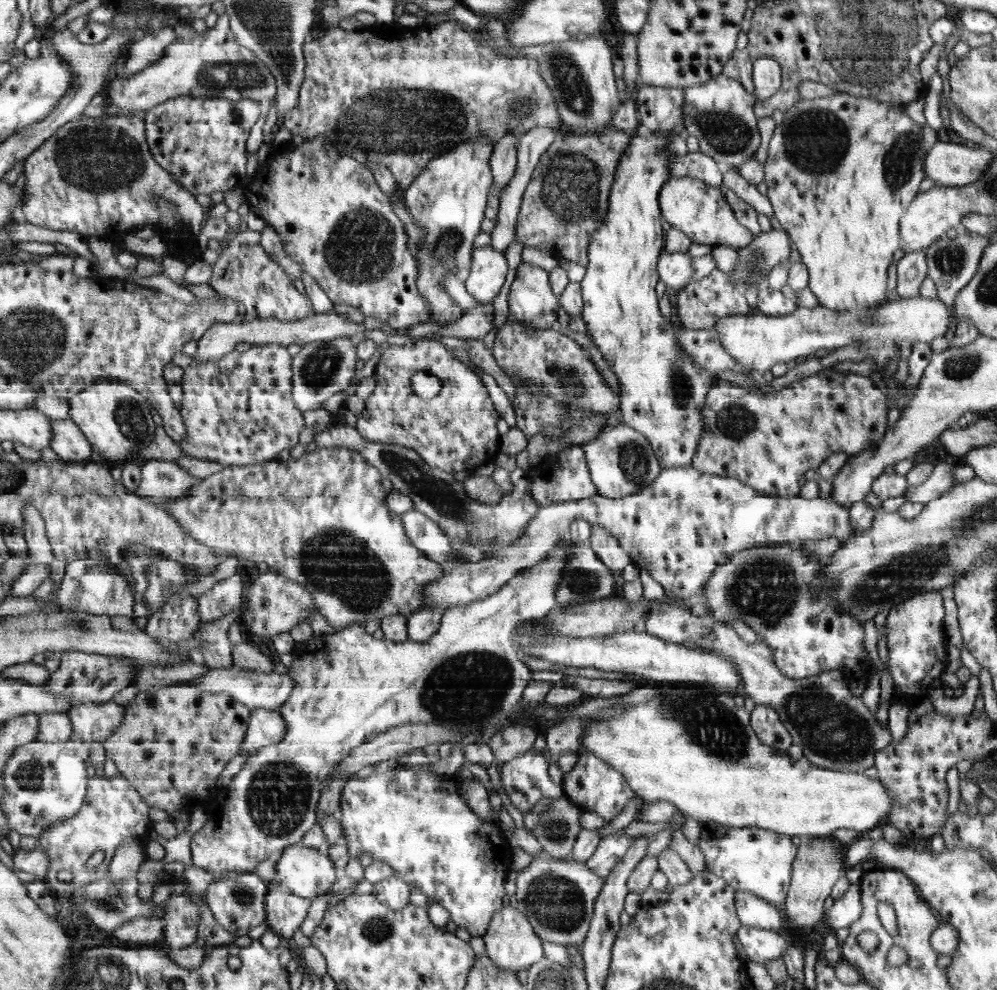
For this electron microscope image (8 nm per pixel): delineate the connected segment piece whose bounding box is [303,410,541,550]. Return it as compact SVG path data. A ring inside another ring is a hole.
M307 410L303 412L305 422L309 428L315 428L315 436L317 436L317 444L321 446L345 446L345 448L353 448L357 452L361 452L367 462L371 462L373 466L377 466L383 474L383 478L389 478L393 488L401 494L407 494L413 498L415 502L415 510L421 510L423 514L427 514L429 518L433 518L443 532L451 538L451 540L461 540L461 538L475 538L475 540L487 540L487 538L497 538L499 540L499 548L507 548L509 544L513 544L515 540L519 540L521 536L525 536L529 524L535 520L537 512L541 512L541 506L537 504L537 500L531 496L531 482L527 480L527 470L517 468L511 478L515 482L515 492L511 498L503 498L499 504L481 504L479 500L473 500L467 490L463 488L461 480L457 480L455 474L449 474L445 470L437 470L431 468L415 450L403 448L403 446L391 446L391 444L375 444L375 442L367 442L367 438L351 426L331 426L331 412L327 410Z

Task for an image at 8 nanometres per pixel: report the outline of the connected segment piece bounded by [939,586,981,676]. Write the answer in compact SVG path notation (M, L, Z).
M947 586L939 592L941 596L945 596L945 636L949 636L949 646L955 646L959 652L961 652L961 664L965 668L969 668L971 676L979 676L979 670L981 666L977 664L977 660L973 658L973 654L965 648L963 644L963 638L961 638L961 632L959 632L959 620L957 620L957 604L955 604L955 588L953 586Z

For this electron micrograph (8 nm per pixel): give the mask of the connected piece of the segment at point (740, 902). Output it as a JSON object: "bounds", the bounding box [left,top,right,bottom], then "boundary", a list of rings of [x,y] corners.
{"bounds":[735,892,781,932],"boundary":[[[737,892],[735,900],[737,900],[737,916],[743,926],[771,930],[771,932],[779,930],[781,916],[777,914],[775,906],[769,906],[761,898],[755,898],[753,894],[745,892]]]}

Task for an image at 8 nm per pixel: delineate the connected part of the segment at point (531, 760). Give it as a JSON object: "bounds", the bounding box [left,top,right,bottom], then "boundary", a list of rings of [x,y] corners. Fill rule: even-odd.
{"bounds":[501,750,565,816],"boundary":[[[535,750],[513,762],[505,762],[501,782],[511,798],[511,804],[523,816],[529,814],[529,810],[539,800],[557,800],[565,796],[563,786],[555,784],[549,776],[547,758],[537,754]]]}

